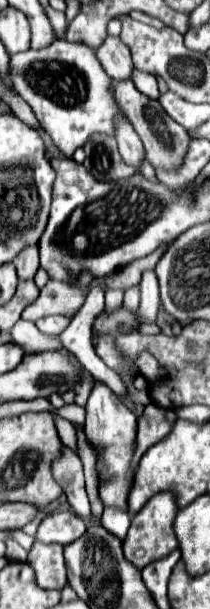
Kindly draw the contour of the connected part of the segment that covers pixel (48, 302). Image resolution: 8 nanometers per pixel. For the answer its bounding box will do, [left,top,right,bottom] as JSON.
[22,280,86,322]

